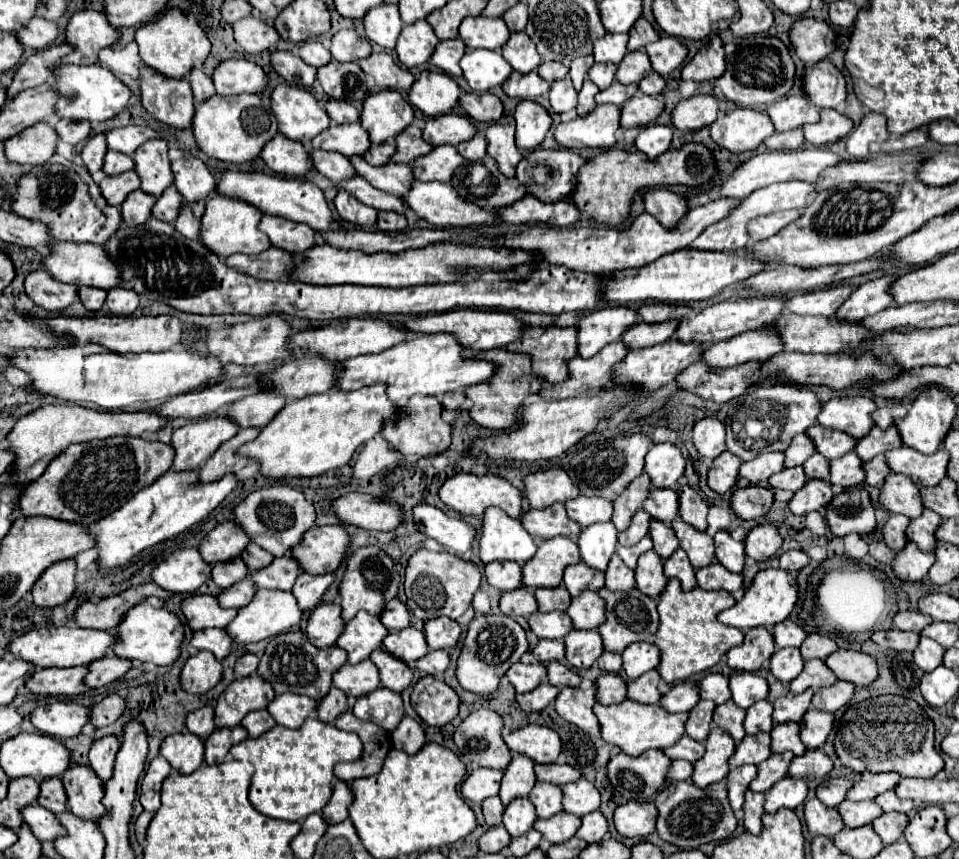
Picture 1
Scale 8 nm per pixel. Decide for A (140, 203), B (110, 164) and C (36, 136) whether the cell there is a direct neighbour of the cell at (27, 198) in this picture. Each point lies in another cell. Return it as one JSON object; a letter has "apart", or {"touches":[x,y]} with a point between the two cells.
{"A":{"touches":[120,215]},"B":"apart","C":{"touches":[38,164]}}

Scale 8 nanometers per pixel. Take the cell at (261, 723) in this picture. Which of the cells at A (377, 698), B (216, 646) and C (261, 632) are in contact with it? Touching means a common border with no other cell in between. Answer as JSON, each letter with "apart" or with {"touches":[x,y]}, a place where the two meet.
{"A":"apart","B":"apart","C":"apart"}

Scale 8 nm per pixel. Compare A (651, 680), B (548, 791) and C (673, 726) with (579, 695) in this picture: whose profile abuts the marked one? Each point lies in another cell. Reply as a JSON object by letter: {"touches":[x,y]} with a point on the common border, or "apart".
{"A":"apart","B":"apart","C":{"touches":[596,719]}}

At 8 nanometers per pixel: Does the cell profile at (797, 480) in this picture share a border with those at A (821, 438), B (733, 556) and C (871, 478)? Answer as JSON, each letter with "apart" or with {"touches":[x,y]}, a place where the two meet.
{"A":"apart","B":"apart","C":"apart"}

